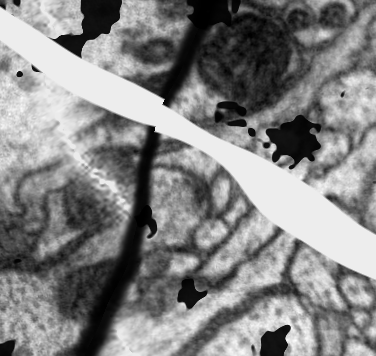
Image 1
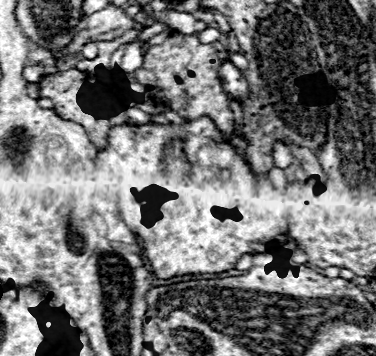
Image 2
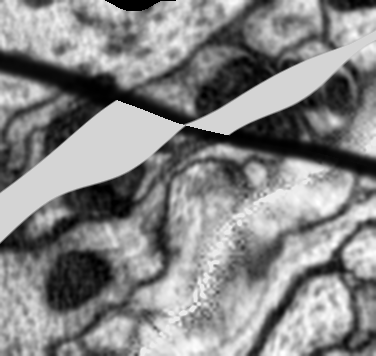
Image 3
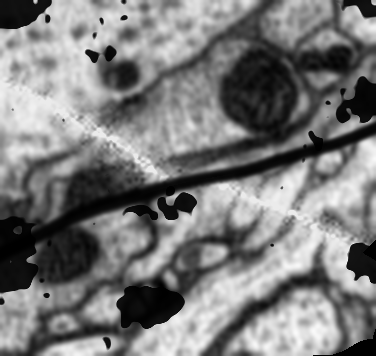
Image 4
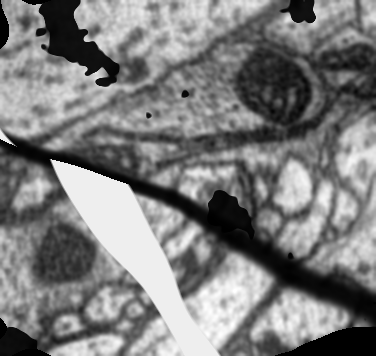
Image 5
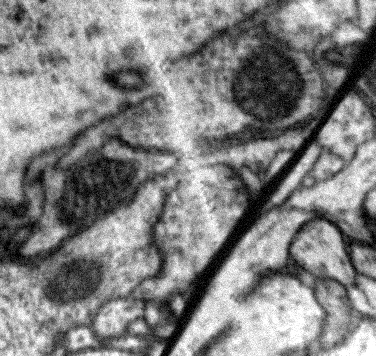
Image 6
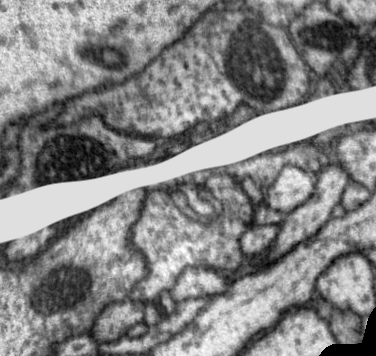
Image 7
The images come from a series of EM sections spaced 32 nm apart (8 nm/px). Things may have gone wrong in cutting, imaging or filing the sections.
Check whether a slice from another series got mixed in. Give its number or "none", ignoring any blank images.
2

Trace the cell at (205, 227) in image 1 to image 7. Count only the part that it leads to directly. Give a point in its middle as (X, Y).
(256, 240)

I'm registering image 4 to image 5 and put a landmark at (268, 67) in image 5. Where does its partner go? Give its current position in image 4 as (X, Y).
(256, 67)

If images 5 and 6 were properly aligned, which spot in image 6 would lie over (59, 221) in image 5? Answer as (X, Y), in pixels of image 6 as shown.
(74, 254)

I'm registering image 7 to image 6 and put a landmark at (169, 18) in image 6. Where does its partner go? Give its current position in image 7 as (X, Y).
(162, 7)

